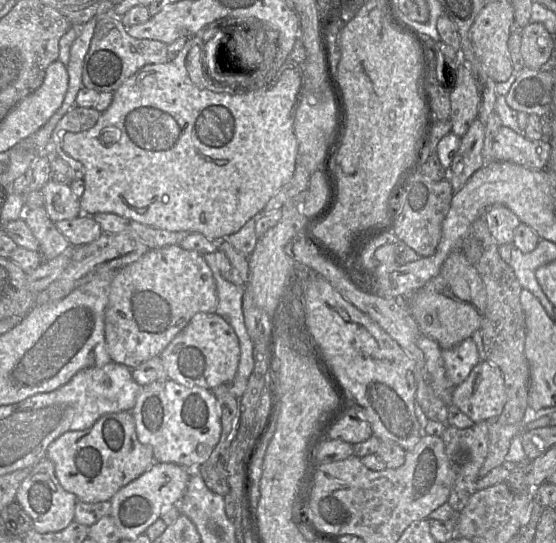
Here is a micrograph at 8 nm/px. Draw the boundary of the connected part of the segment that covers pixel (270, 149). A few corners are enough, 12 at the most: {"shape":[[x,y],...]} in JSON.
{"shape":[[247,25],[187,40],[64,150],[83,214],[219,242],[293,177],[302,64]]}

